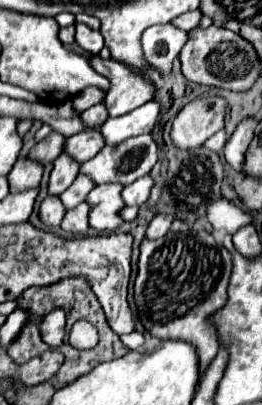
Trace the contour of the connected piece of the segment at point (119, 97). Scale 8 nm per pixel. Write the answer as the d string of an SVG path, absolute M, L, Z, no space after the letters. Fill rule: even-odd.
M92 56L90 64L98 74L110 80L110 90L104 104L112 118L128 114L130 110L152 100L156 94L154 84L144 74L130 70L124 64L118 64L114 60L102 60L100 56Z

